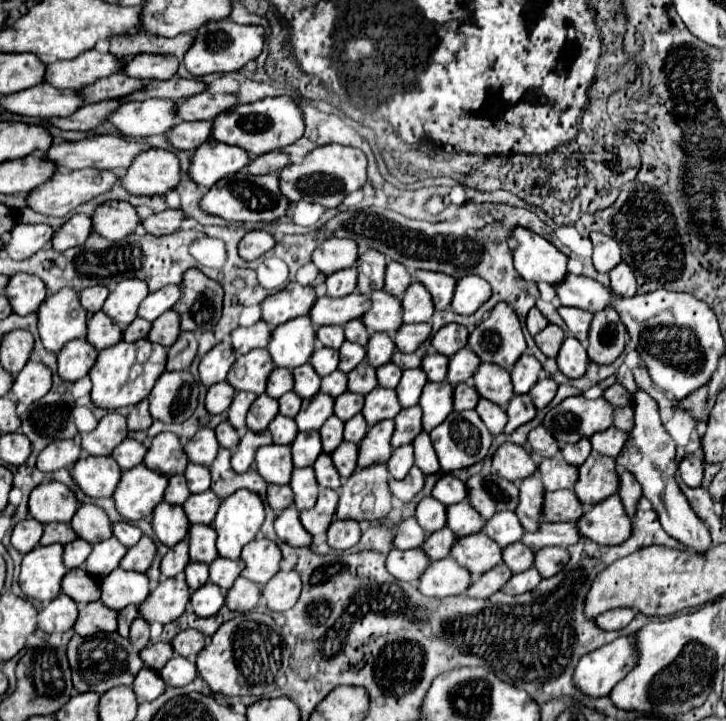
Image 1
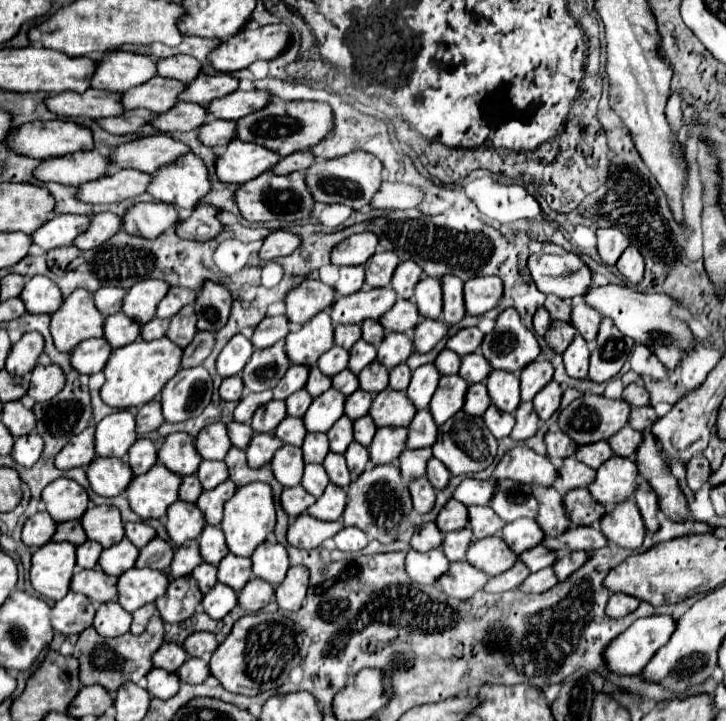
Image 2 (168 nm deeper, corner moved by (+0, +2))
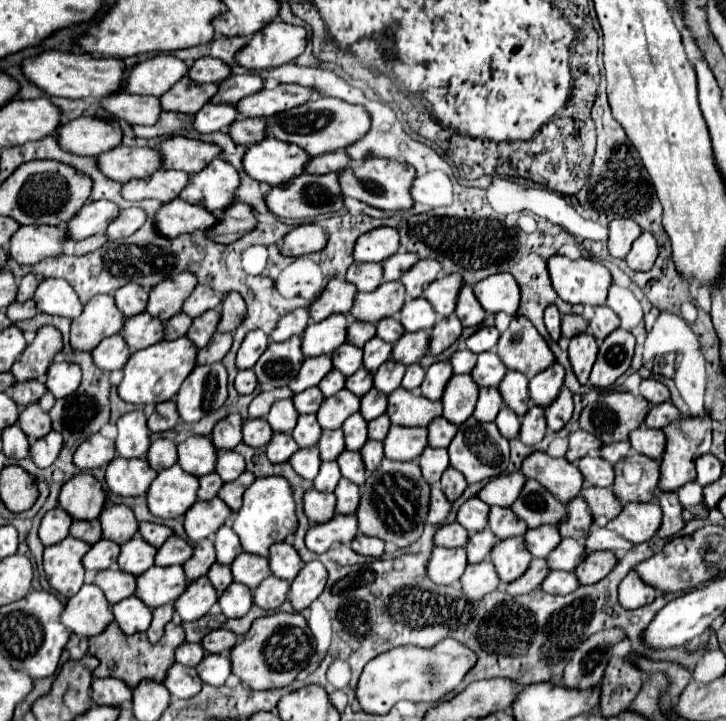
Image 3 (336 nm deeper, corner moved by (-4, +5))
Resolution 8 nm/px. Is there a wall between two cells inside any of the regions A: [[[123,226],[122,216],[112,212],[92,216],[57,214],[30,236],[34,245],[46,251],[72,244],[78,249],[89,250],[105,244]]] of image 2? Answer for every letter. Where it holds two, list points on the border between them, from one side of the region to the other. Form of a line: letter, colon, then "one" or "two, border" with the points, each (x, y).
A: two, border (92, 216), (91, 224), (74, 243)

